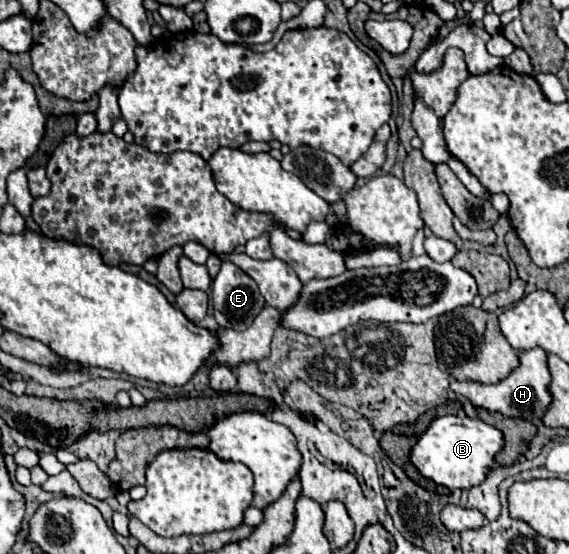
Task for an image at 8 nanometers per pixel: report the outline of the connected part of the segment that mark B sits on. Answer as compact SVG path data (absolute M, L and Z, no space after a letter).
M447 415L433 421L433 425L419 437L411 449L411 463L419 473L449 489L471 489L487 479L493 467L493 457L503 449L503 433L481 419Z

